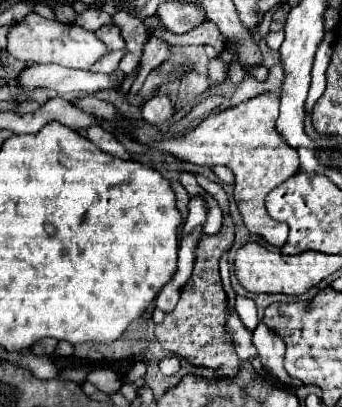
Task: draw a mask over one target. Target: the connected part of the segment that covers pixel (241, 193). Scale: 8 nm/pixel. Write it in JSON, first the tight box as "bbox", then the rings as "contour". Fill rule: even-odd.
{"bbox":[130,92,300,246],"contour":[[[264,92],[262,96],[254,96],[252,100],[246,100],[238,106],[220,110],[210,114],[200,122],[198,128],[182,134],[182,136],[170,136],[156,132],[148,122],[144,120],[130,120],[130,134],[142,144],[156,146],[164,152],[170,152],[178,156],[180,160],[200,164],[200,166],[228,166],[234,176],[234,198],[238,202],[238,210],[244,218],[246,228],[252,234],[264,236],[272,246],[284,246],[288,240],[288,224],[274,220],[264,206],[264,198],[270,190],[278,188],[284,180],[300,172],[300,160],[296,156],[296,150],[284,142],[280,132],[276,130],[276,116],[278,116],[280,100],[272,92]]]}

